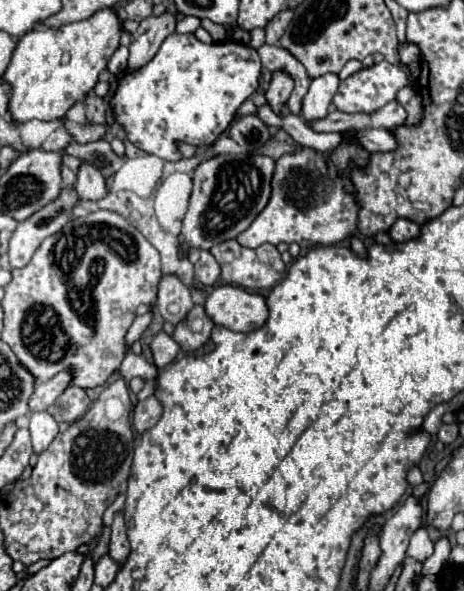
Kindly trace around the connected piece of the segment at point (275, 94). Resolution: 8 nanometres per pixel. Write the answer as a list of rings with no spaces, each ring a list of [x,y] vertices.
[[[275,70],[267,90],[267,102],[275,112],[281,112],[281,106],[291,96],[291,90],[293,90],[293,78],[285,70]]]

